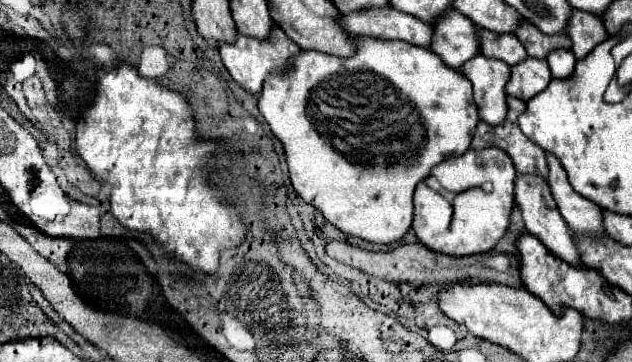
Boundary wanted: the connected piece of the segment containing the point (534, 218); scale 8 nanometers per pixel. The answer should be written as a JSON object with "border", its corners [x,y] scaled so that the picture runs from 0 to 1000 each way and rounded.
{"border":[[[818,478],[818,494],[815,494],[815,561],[824,577],[824,594],[828,594],[828,610],[831,610],[831,633],[837,644],[843,644],[850,660],[856,660],[859,677],[875,704],[881,704],[884,715],[891,715],[897,727],[910,727],[910,732],[919,727],[913,682],[907,671],[907,649],[903,649],[900,627],[894,622],[891,599],[884,594],[881,566],[875,555],[875,539],[869,533],[869,511],[866,511],[866,500],[859,489]]]}

